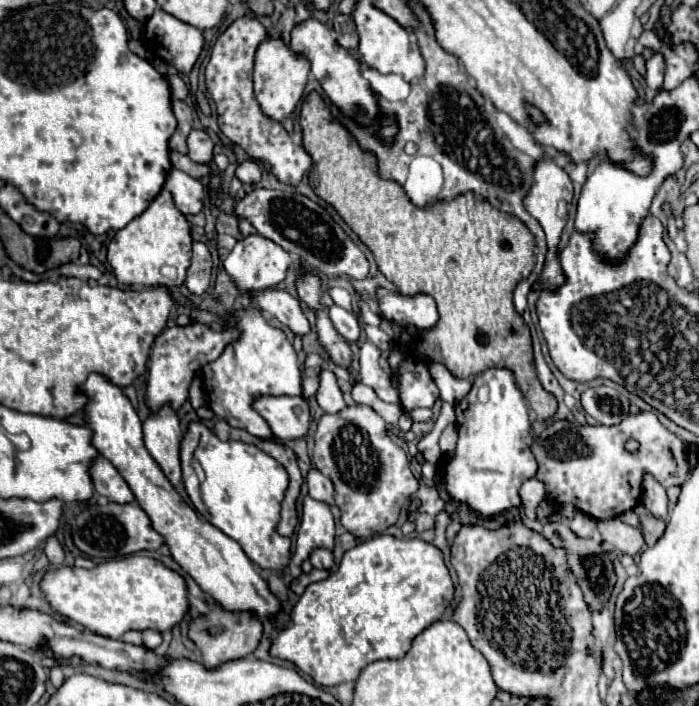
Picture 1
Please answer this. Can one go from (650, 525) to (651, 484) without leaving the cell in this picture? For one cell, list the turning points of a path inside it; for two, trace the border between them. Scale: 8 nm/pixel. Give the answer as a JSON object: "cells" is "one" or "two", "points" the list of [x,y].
{"cells":"two","points":[[640,502],[644,504],[644,506],[654,516],[656,516],[657,519],[667,519]]}

